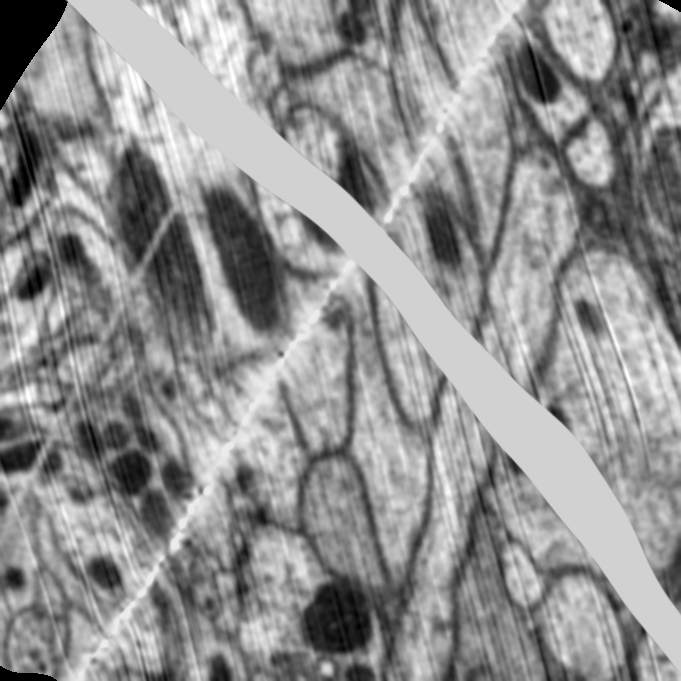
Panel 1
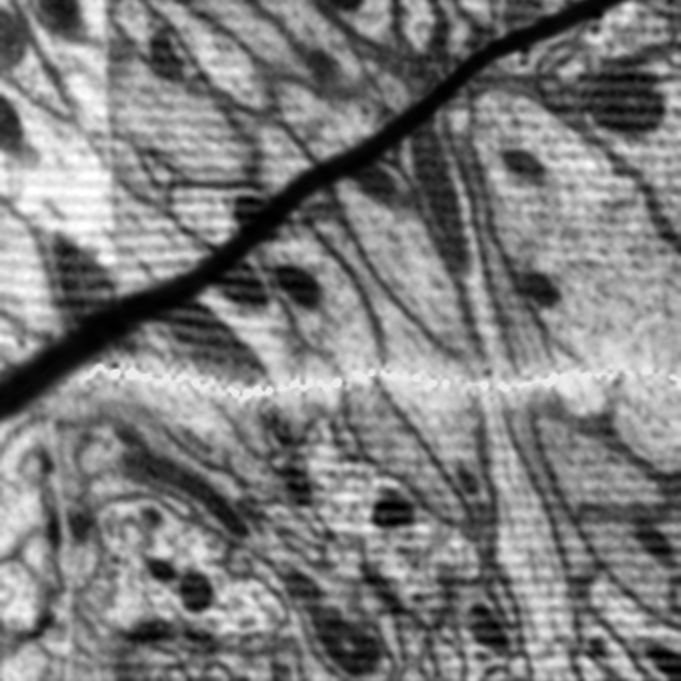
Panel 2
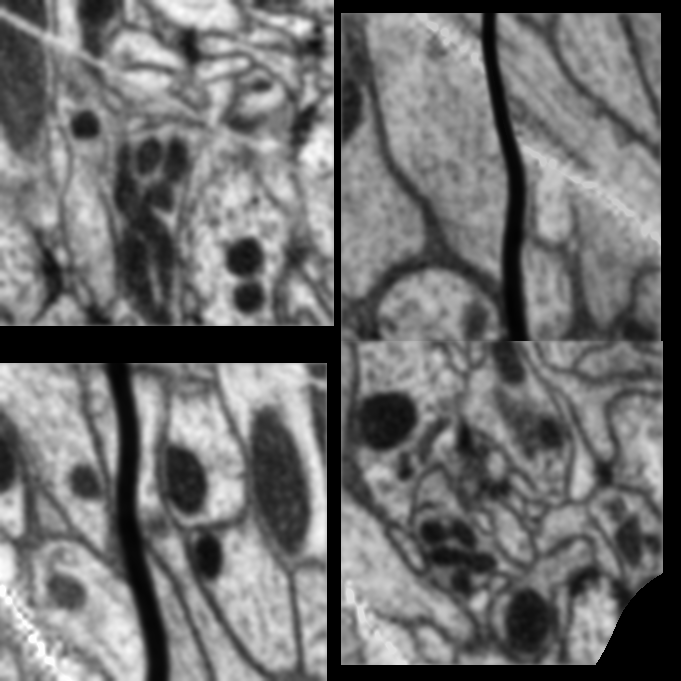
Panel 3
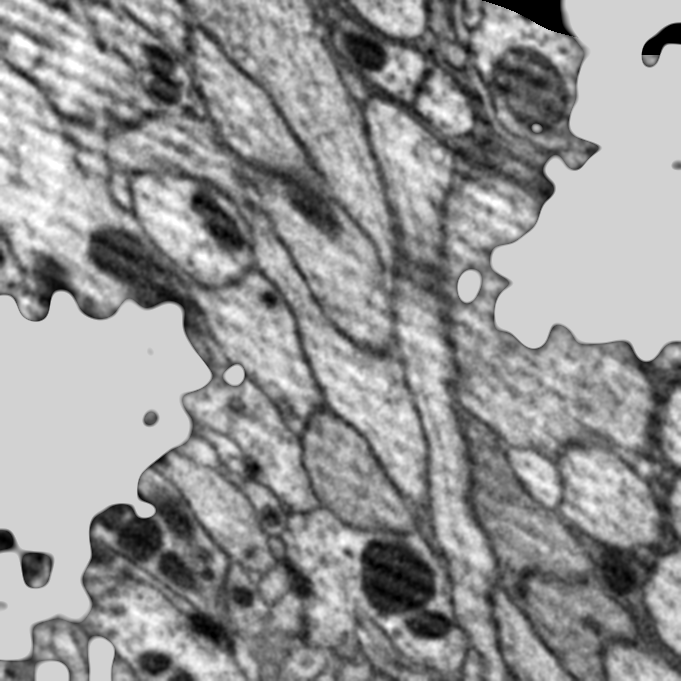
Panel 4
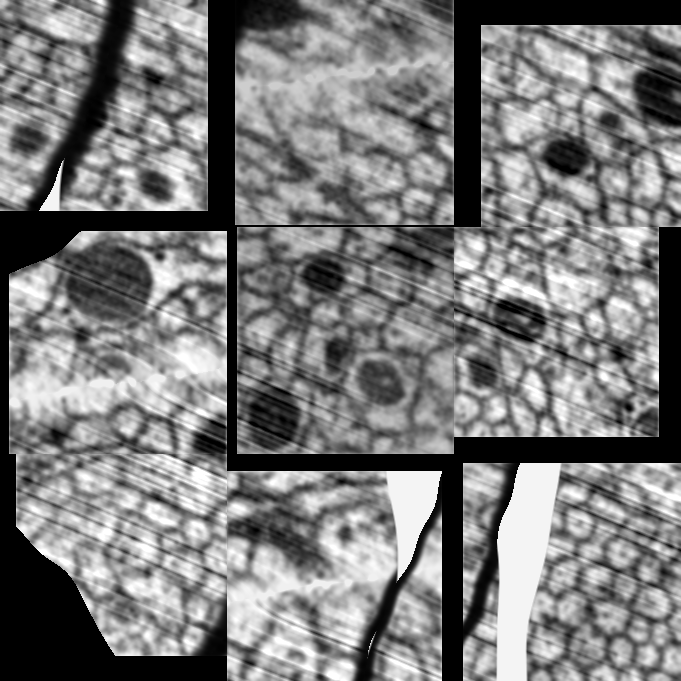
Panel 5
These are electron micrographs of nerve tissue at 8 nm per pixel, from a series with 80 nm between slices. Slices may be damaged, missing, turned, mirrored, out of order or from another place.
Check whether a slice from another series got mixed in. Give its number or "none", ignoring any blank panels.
5

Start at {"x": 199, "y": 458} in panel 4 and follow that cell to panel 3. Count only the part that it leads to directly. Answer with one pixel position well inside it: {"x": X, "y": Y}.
{"x": 59, "y": 158}

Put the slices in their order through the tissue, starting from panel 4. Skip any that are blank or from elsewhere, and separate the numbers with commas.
4, 1, 3, 2

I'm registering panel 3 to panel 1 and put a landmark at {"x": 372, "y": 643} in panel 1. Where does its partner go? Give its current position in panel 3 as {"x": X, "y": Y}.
{"x": 355, "y": 464}

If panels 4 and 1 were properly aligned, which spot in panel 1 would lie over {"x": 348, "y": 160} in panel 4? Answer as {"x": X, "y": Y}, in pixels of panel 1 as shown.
{"x": 485, "y": 179}

